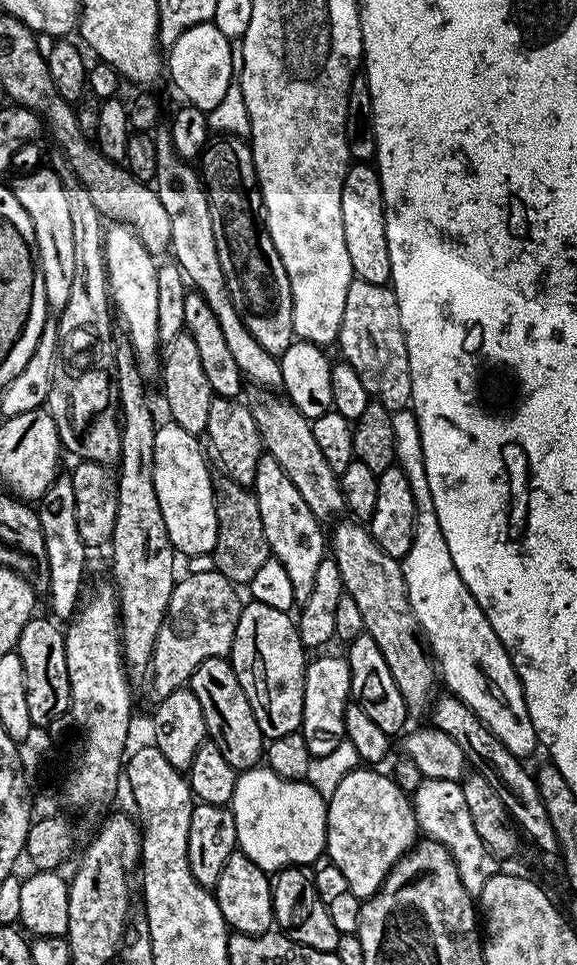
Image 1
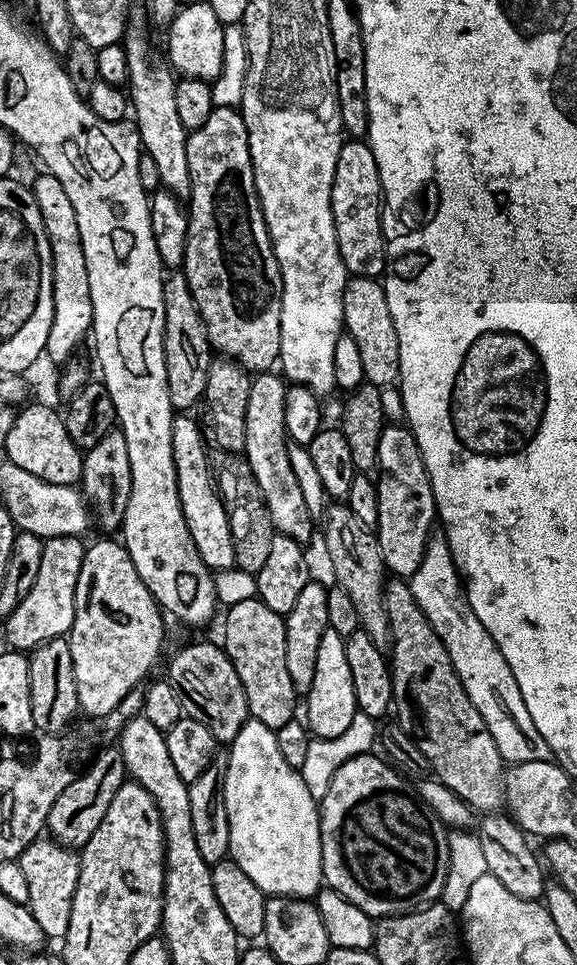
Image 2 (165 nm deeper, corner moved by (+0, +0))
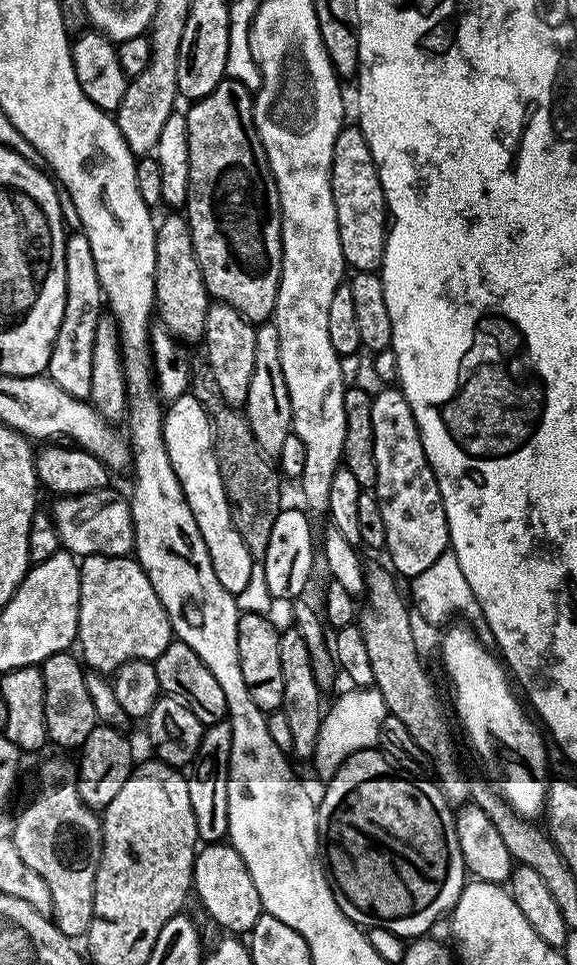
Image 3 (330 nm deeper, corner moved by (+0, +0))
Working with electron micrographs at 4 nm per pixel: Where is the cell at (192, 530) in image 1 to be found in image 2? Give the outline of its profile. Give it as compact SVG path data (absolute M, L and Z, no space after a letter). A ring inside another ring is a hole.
M180 414L172 421L172 441L174 442L174 470L178 482L178 494L182 502L182 514L186 518L186 526L190 526L190 538L194 538L194 546L202 558L202 562L209 570L223 570L233 567L234 538L230 534L230 522L228 521L228 509L220 498L217 485L214 483L214 473L210 467L210 452L204 449L204 436L200 428L191 420L191 415Z

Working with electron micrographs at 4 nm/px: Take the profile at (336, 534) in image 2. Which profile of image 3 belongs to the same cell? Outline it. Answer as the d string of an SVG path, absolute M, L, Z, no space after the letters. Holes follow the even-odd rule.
M387 567L367 569L364 572L364 590L362 607L358 612L358 627L362 630L362 639L366 642L366 654L370 658L370 667L374 670L374 687L382 694L388 707L388 715L398 718L406 730L410 730L410 738L418 742L422 754L428 756L431 771L436 771L435 779L444 792L448 803L453 806L467 805L470 800L470 784L464 781L464 772L456 761L456 744L452 741L452 732L444 712L440 709L440 696L436 693L436 684L432 681L424 664L420 661L420 652L416 649L416 632L412 629L413 613L405 593L396 589L397 577Z

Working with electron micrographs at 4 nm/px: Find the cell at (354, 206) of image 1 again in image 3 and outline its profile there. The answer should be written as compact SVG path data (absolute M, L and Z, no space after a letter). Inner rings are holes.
M345 126L340 129L338 138L334 138L330 186L334 194L334 210L338 214L338 238L342 242L345 265L356 272L379 273L384 267L390 217L370 146L358 126Z

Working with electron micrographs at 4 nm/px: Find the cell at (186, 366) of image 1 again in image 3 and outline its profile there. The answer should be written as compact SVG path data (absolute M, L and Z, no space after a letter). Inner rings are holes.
M172 210L169 216L159 217L154 238L154 290L156 291L155 315L159 323L177 341L185 345L199 345L204 338L206 314L210 297L198 258L194 254L194 242L190 234L187 215ZM185 340L185 341L184 341ZM188 343L188 344L187 344Z

